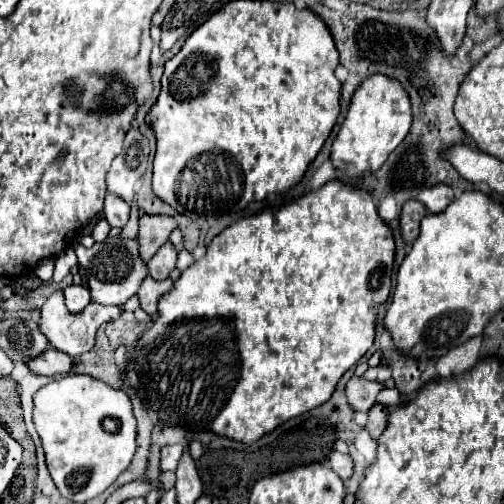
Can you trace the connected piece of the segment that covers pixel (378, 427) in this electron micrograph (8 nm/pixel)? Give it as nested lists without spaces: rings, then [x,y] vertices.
[[[373,405],[371,409],[369,409],[369,419],[367,419],[367,425],[365,425],[365,429],[369,431],[369,435],[373,437],[373,439],[379,439],[379,435],[383,433],[383,429],[387,427],[385,423],[387,423],[387,407],[383,407],[383,405]]]

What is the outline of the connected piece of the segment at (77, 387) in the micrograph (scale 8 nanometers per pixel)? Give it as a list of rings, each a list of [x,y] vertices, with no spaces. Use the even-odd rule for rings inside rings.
[[[85,373],[65,375],[61,379],[51,381],[35,393],[35,409],[33,409],[35,429],[41,437],[49,473],[65,499],[75,503],[89,501],[101,495],[107,487],[115,483],[115,479],[129,467],[136,449],[137,421],[133,417],[133,407],[125,391],[113,389],[101,379],[95,379]],[[105,417],[111,417],[119,423],[119,431],[115,435],[107,433],[101,425]],[[87,471],[89,481],[85,487],[73,493],[67,479],[73,473]]]

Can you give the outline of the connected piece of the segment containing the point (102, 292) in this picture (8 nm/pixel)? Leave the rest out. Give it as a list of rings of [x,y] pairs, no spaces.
[[[109,237],[103,243],[95,243],[91,249],[83,247],[79,241],[73,243],[73,249],[77,253],[79,265],[85,269],[89,291],[93,295],[93,301],[103,303],[103,305],[115,305],[115,303],[125,303],[129,297],[133,297],[143,279],[149,275],[147,263],[141,259],[139,253],[139,239],[125,239],[125,237]]]

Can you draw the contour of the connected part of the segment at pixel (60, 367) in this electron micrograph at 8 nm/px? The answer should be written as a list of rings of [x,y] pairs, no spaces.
[[[49,347],[49,351],[45,349],[41,355],[33,357],[31,361],[27,361],[29,369],[31,369],[35,375],[59,375],[59,373],[69,373],[75,363],[77,363],[75,359],[71,359],[69,355],[63,355],[61,351],[55,351],[55,349],[51,349],[51,347]]]

